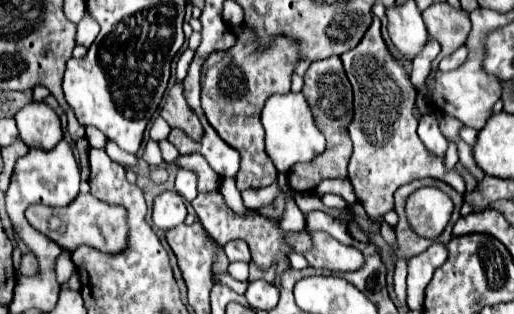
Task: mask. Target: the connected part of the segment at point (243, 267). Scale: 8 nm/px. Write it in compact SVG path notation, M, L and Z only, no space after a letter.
M231 262L229 264L229 274L233 278L237 278L237 280L247 282L247 278L249 278L249 264L245 264L245 262Z

